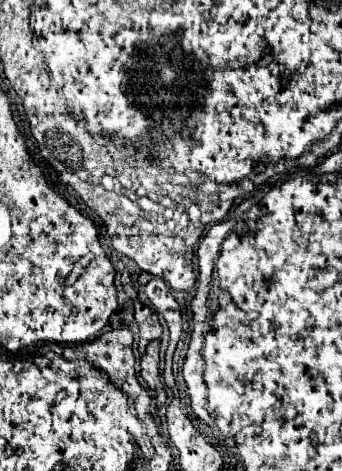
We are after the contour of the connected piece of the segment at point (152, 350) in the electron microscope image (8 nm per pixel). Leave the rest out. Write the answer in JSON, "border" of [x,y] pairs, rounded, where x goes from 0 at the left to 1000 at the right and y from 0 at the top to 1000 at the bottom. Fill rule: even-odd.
{"border":[[[447,724],[430,737],[424,758],[412,762],[412,800],[436,826],[477,826],[477,813],[465,800],[465,724]]]}

